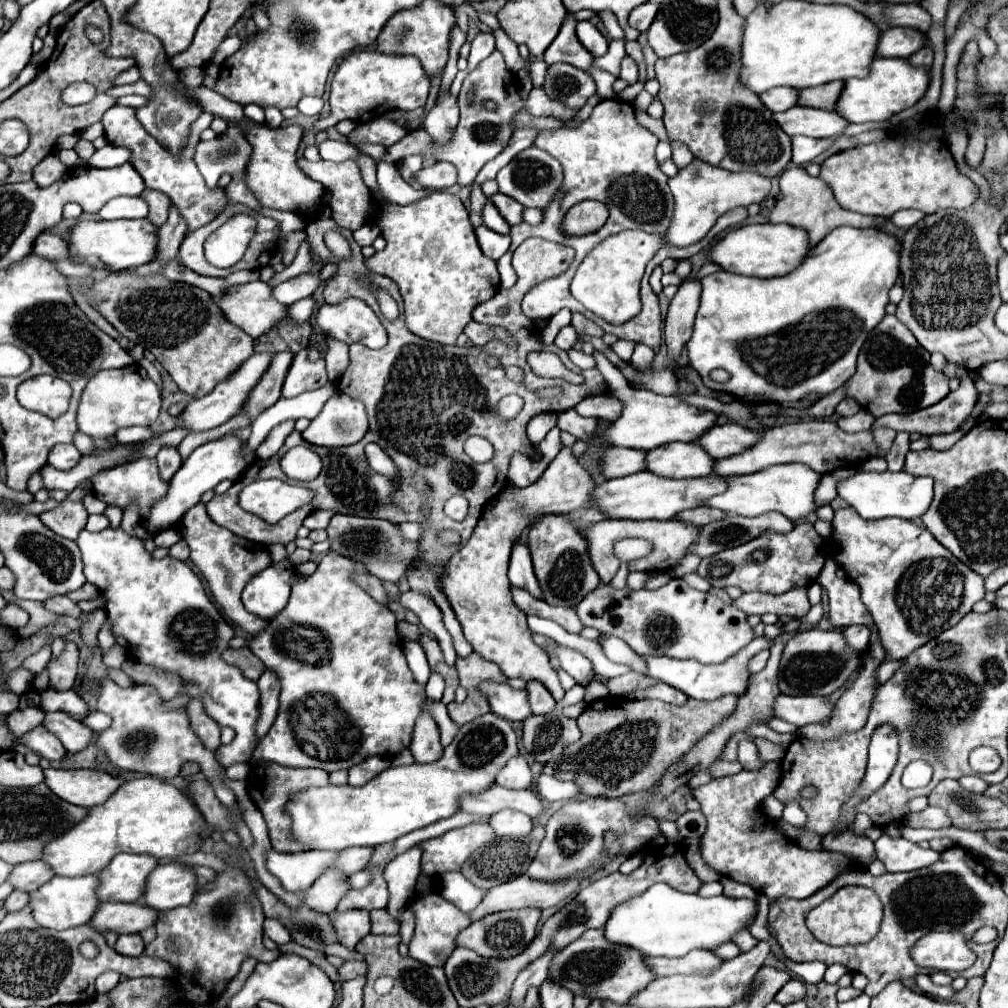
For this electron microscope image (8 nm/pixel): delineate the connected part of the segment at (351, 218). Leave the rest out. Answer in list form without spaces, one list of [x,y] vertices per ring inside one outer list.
[[[300,159],[298,165],[302,167],[302,171],[312,177],[314,181],[320,181],[324,187],[332,189],[332,201],[330,201],[330,209],[332,209],[332,219],[344,227],[344,229],[350,229],[350,231],[356,231],[360,229],[364,223],[370,221],[368,213],[374,215],[378,203],[374,201],[370,189],[364,185],[362,181],[362,175],[360,175],[360,169],[356,163],[352,161],[346,161],[346,163],[328,163],[328,161],[320,161],[320,163],[310,163],[306,159]]]

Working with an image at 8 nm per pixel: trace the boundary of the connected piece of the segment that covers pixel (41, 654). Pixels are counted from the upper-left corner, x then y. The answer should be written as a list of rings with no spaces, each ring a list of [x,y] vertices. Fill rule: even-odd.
[[[46,643],[46,645],[36,653],[36,655],[30,655],[30,657],[24,661],[22,667],[30,669],[32,673],[40,673],[40,671],[48,665],[50,655],[52,655],[52,651],[50,651],[50,643]]]

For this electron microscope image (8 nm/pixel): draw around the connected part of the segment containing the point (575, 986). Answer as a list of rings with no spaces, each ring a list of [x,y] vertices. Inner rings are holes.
[[[588,929],[580,939],[564,947],[552,961],[550,967],[550,979],[562,983],[568,987],[574,995],[586,995],[590,999],[600,997],[594,993],[614,993],[612,997],[602,997],[610,999],[616,1003],[628,1003],[632,997],[636,997],[642,989],[656,979],[648,963],[644,961],[646,957],[628,947],[628,945],[614,945],[604,937],[604,929]]]

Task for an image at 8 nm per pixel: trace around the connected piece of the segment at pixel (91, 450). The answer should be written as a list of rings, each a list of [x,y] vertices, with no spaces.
[[[76,433],[76,441],[74,441],[74,445],[82,451],[82,455],[94,455],[94,453],[96,453],[96,445],[94,445],[94,441],[92,441],[88,435],[84,435],[84,433]]]

